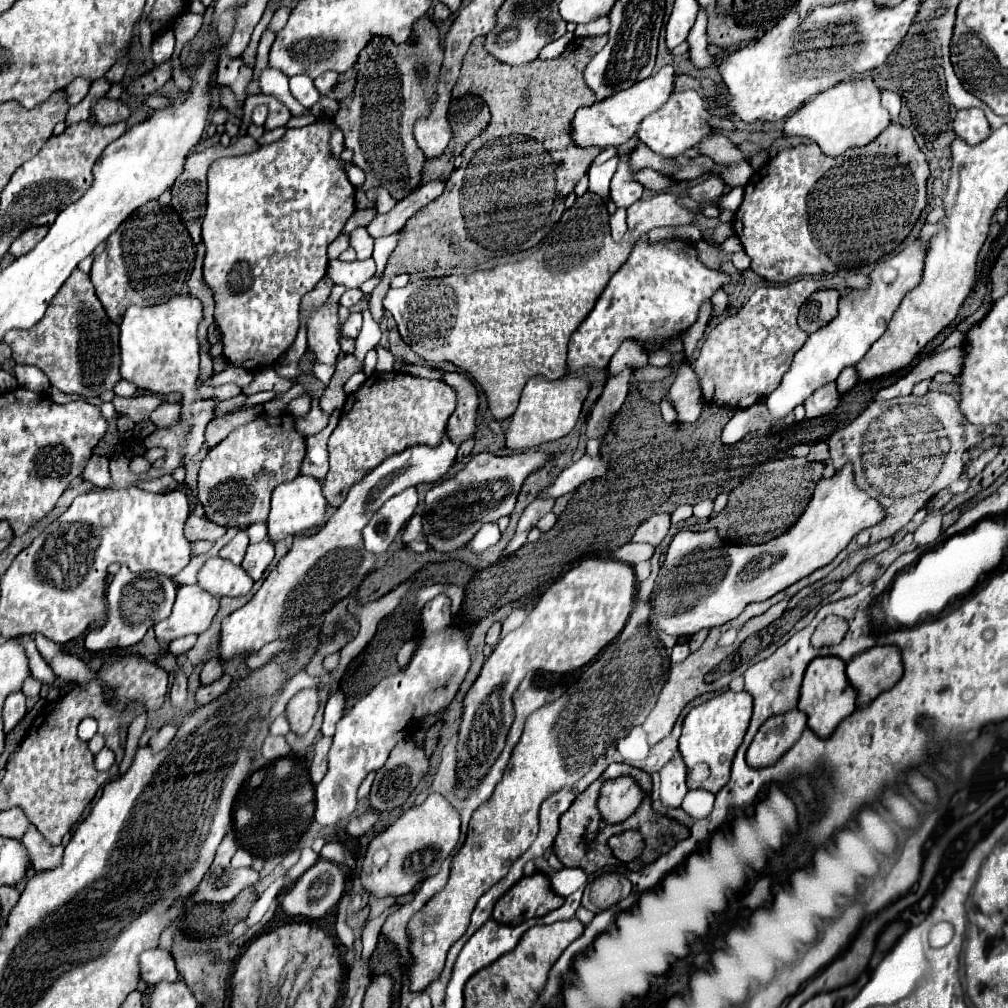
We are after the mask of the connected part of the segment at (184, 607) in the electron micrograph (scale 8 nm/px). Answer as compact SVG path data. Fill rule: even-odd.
M179 586L173 612L155 626L155 638L161 646L187 634L201 634L209 628L219 610L219 598L199 586Z

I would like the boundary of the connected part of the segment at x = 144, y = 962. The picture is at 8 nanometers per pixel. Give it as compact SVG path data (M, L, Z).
M163 948L145 950L139 956L139 968L141 968L141 980L145 980L147 984L157 984L161 980L173 982L179 978L173 956Z

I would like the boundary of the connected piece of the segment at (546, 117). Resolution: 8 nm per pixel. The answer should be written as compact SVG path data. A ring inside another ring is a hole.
M481 36L473 40L463 58L459 80L453 86L453 96L481 96L491 110L491 122L477 138L473 138L473 142L465 146L463 162L457 170L453 170L453 174L445 182L445 192L437 200L421 208L399 232L399 242L389 256L381 282L375 286L369 298L369 306L375 320L381 320L381 316L385 314L381 302L387 294L391 278L395 278L397 274L415 274L433 268L455 266L473 268L491 258L529 250L547 236L547 232L553 228L553 224L561 218L565 210L565 198L573 192L575 184L587 174L593 158L599 154L597 146L581 148L573 142L571 120L579 108L591 106L595 102L593 92L583 82L583 68L587 66L589 58L597 54L601 46L605 46L605 42L607 36L573 38L563 52L565 56L553 60L537 58L531 64L509 66L499 64L489 56L489 52L483 48Z

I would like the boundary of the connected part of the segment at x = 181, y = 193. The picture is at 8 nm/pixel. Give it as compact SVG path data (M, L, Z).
M243 136L235 142L231 142L231 146L223 148L221 144L217 146L211 146L211 148L205 148L201 152L193 152L189 154L189 158L185 160L185 168L181 172L181 176L173 182L171 186L171 202L169 206L175 208L179 206L179 216L183 220L183 224L187 226L193 242L199 242L201 240L201 218L205 214L205 196L207 196L207 168L213 160L221 158L221 156L239 156L239 154L249 154L249 152L255 152L259 148L259 144L251 138L251 136Z

